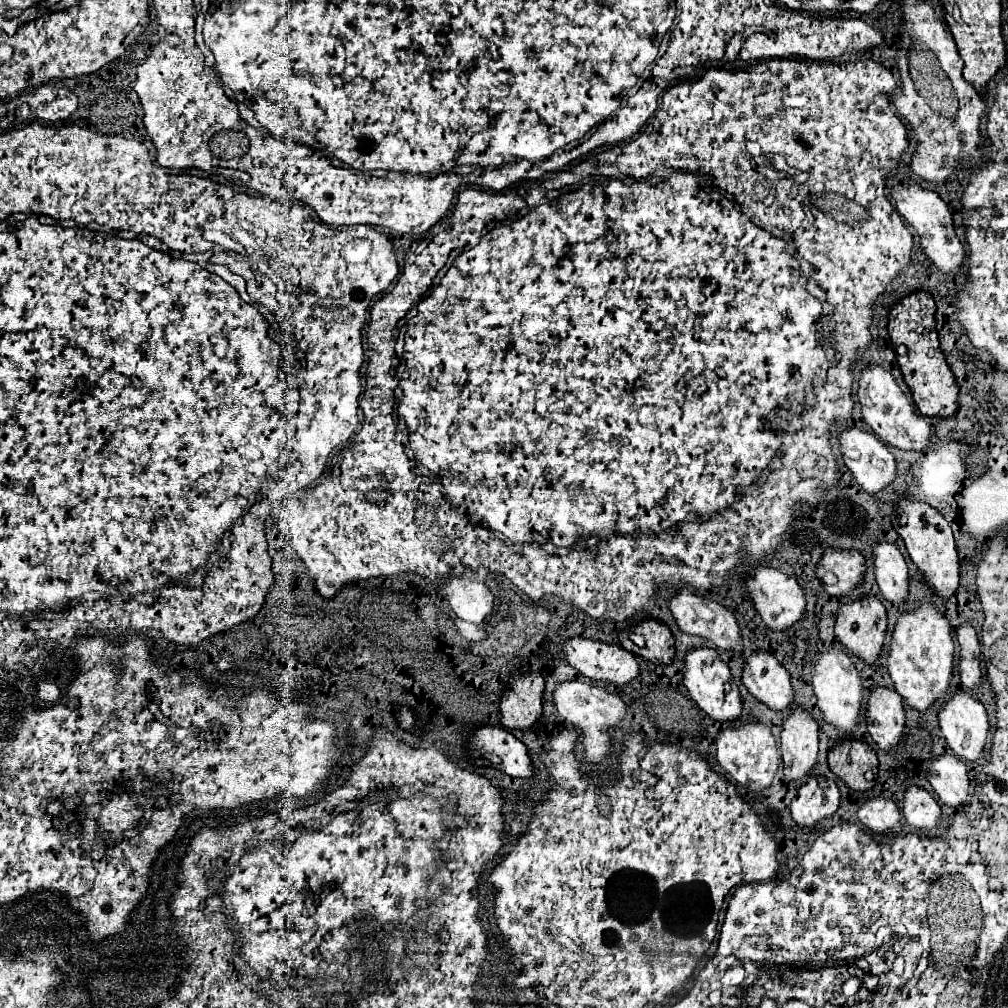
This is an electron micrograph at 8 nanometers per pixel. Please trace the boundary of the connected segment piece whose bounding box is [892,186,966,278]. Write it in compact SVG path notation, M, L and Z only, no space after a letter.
M920 186L896 188L896 190L892 190L892 198L896 200L896 210L904 216L904 220L916 228L924 254L936 264L936 268L942 274L954 278L962 270L966 250L964 250L962 242L956 236L952 212L946 206L946 202L942 202L938 198L938 194L934 194L932 190L926 190L926 188L920 188Z

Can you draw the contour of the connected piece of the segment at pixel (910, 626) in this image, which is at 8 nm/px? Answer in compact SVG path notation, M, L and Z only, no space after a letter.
M928 600L916 604L898 618L888 652L888 670L894 690L908 706L926 714L934 702L948 696L954 674L954 650L950 622Z

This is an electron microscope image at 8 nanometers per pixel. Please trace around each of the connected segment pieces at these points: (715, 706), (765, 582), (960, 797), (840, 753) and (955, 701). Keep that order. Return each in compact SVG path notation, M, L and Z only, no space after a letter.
M698 648L686 654L686 668L684 668L684 684L692 696L692 700L712 718L718 722L734 722L744 708L742 696L738 686L732 682L730 668L718 658L712 648Z
M758 568L752 572L750 580L746 582L748 588L748 596L754 598L754 606L760 612L762 620L766 622L768 628L772 630L786 630L794 624L798 624L804 614L806 614L806 598L804 598L804 590L798 586L798 582L774 568Z
M952 754L938 756L930 762L928 780L940 802L950 808L962 808L970 796L970 778L966 764Z
M846 738L828 754L830 770L854 792L868 792L876 786L878 758L864 740Z
M958 692L938 712L938 722L948 746L960 758L968 762L980 762L984 758L990 722L982 702Z

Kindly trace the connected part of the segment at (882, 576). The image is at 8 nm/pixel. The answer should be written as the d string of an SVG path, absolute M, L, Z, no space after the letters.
M880 542L874 548L876 582L884 598L892 604L908 602L908 568L900 550L890 542Z

